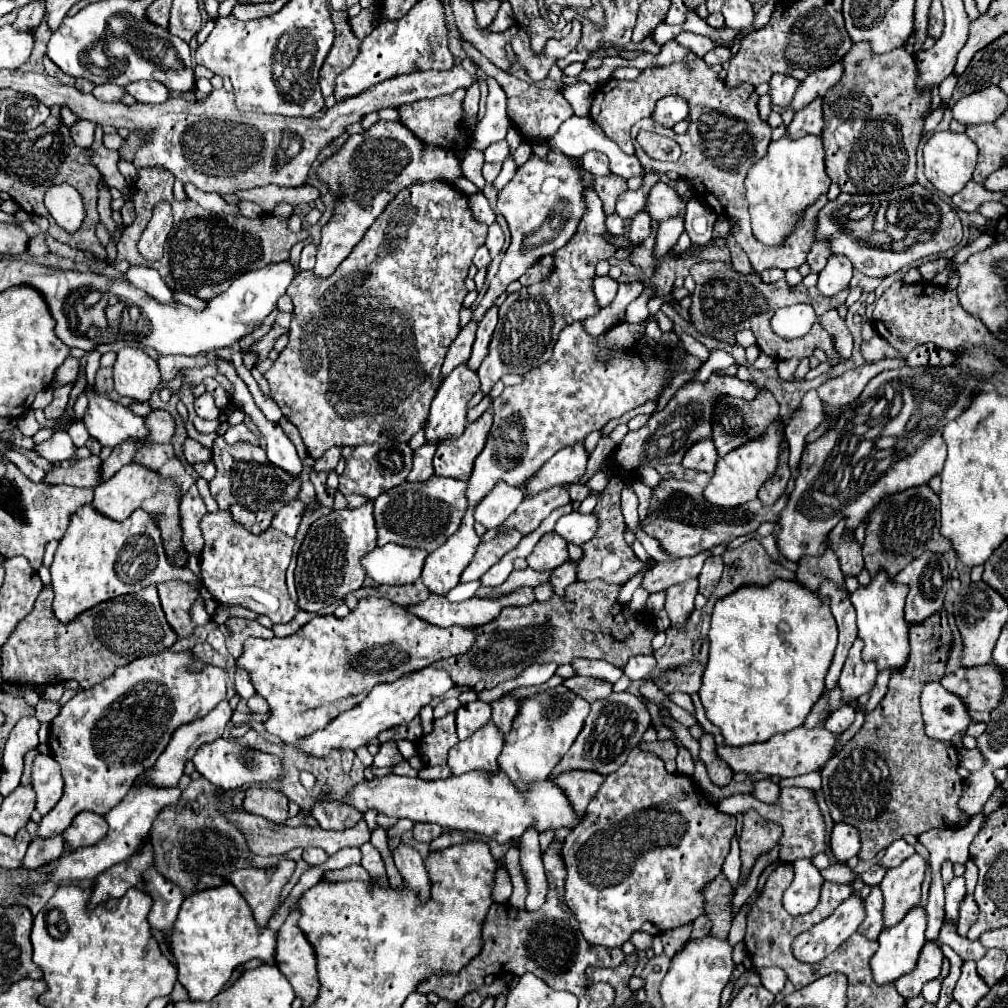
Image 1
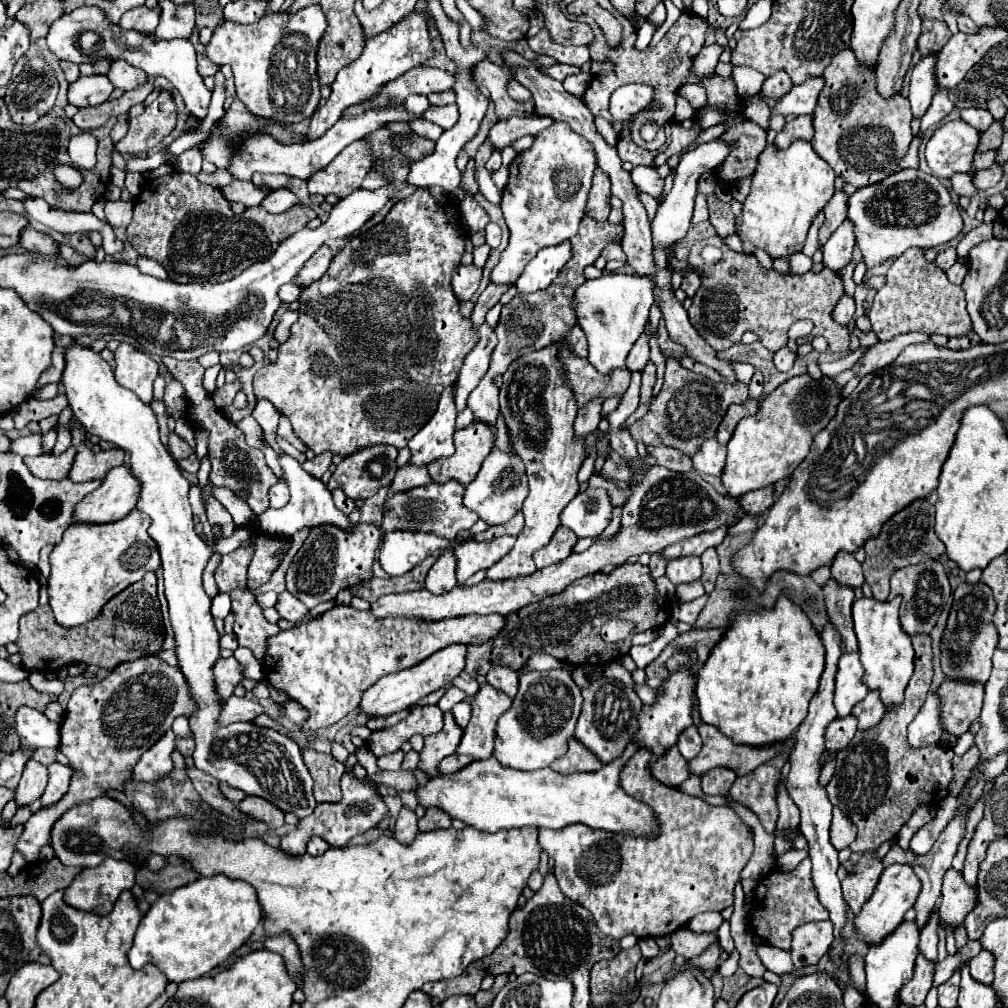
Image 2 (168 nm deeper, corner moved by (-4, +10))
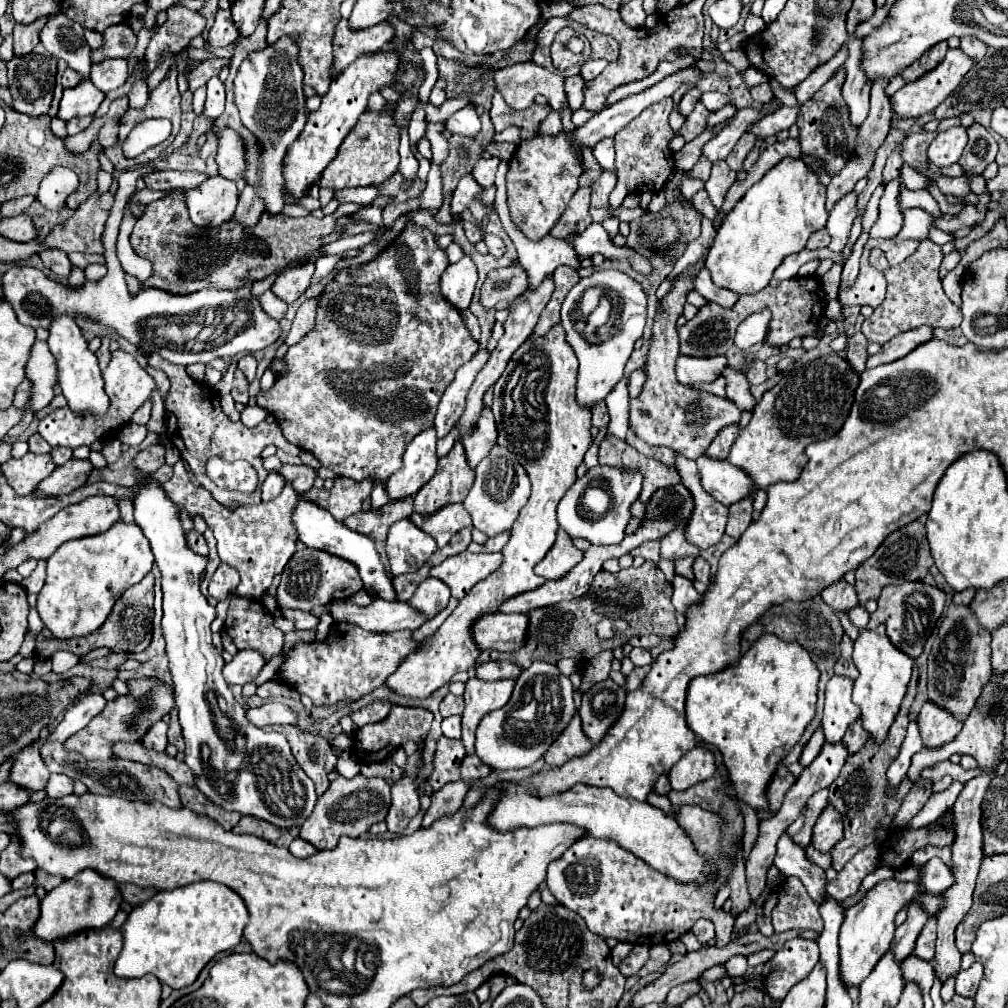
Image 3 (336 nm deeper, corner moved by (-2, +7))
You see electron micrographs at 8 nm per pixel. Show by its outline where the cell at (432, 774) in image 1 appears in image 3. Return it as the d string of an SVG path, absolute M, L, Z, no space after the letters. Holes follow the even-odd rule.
M466 756L464 764L460 766L462 772L462 780L472 782L472 780L480 780L484 776L488 776L492 772L492 768L488 768L478 756Z

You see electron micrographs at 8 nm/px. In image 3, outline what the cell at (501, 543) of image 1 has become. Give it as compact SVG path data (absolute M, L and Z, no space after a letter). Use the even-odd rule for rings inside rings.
M460 552L456 556L450 556L442 564L434 566L430 570L430 576L442 580L450 592L452 598L462 600L474 584L482 582L488 574L500 566L500 552L498 554L470 554L470 552Z

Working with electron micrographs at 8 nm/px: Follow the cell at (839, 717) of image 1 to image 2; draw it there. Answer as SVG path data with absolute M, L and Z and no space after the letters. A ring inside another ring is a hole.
M854 715L836 717L836 719L828 725L828 729L826 729L826 741L828 741L828 745L826 745L824 759L826 759L826 755L828 755L830 751L836 751L836 753L838 753L842 747L846 747L848 741L854 737L856 729L858 729L858 719L856 719Z

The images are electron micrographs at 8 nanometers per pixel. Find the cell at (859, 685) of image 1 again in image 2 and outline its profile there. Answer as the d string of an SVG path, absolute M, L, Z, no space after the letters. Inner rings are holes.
M844 653L838 663L836 673L836 691L834 691L834 705L840 717L850 715L852 707L862 701L868 693L868 687L862 681L864 667L860 663L860 653Z

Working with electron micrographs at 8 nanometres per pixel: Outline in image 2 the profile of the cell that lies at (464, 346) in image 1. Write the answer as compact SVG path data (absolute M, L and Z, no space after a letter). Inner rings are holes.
M488 285L488 287L482 291L482 295L478 297L478 301L476 301L476 305L474 305L474 311L472 311L472 315L470 315L470 321L472 321L472 329L474 329L474 331L484 323L486 313L500 301L500 297L502 297L502 293L504 293L506 289L508 289L508 285Z

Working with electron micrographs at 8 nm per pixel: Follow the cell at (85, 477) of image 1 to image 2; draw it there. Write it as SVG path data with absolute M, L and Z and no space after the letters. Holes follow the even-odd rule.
M68 447L60 457L52 455L52 453L44 453L38 457L24 457L26 467L42 479L66 479L72 465L74 465L74 457L76 457L76 449Z

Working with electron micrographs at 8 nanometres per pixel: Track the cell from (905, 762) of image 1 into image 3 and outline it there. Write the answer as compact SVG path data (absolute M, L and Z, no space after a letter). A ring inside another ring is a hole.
M914 668L914 676L912 676L912 682L908 686L908 696L904 698L904 704L888 732L888 738L884 740L884 744L872 744L868 740L866 748L860 750L856 756L850 756L840 772L840 776L836 778L836 782L830 786L830 798L828 802L842 814L842 824L844 824L844 836L838 844L834 844L834 848L830 850L830 856L832 856L832 868L836 872L840 872L844 868L844 864L860 850L864 848L864 844L872 844L874 838L872 838L872 832L876 826L884 826L888 828L902 804L902 798L906 796L906 792L910 790L910 780L906 780L900 790L898 790L898 796L896 798L888 798L886 796L886 770L888 766L892 764L892 760L898 756L898 750L900 750L900 744L906 736L906 726L908 726L908 706L914 702L914 696L916 696L916 678L918 678L918 668Z

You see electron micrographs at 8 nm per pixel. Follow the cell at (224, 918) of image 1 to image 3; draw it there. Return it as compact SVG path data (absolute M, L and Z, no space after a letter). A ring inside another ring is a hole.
M196 882L192 886L158 892L138 904L122 924L122 952L114 964L120 978L142 978L154 974L170 988L190 986L214 954L234 948L248 924L248 910L242 898L220 884Z

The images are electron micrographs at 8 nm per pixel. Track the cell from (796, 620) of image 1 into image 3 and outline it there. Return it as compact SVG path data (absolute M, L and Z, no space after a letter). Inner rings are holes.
M762 636L740 658L738 666L690 682L686 696L688 728L696 738L720 750L728 770L728 796L734 796L740 814L742 804L754 812L768 810L766 788L776 766L802 738L816 714L818 676L820 672L804 648L784 644L776 636Z

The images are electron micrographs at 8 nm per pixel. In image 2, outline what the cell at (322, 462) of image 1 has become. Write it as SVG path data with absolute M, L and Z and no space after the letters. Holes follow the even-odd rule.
M324 451L324 453L316 455L314 459L304 461L302 467L304 467L310 475L314 475L314 477L322 477L322 475L328 471L330 463L332 463L332 453L330 453L330 451Z

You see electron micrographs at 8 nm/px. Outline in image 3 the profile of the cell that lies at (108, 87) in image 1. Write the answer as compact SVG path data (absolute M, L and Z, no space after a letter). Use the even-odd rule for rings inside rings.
M90 80L80 82L76 88L64 90L56 116L64 122L68 122L76 116L92 116L104 98L106 96Z

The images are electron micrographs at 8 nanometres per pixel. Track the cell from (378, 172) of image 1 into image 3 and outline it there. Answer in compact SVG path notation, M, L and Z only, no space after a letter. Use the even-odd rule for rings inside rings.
M306 264L306 266L298 266L298 268L292 268L284 274L280 274L274 284L272 284L272 292L284 300L286 304L292 304L300 294L304 294L304 290L308 288L310 284L310 278L314 274L314 264Z

